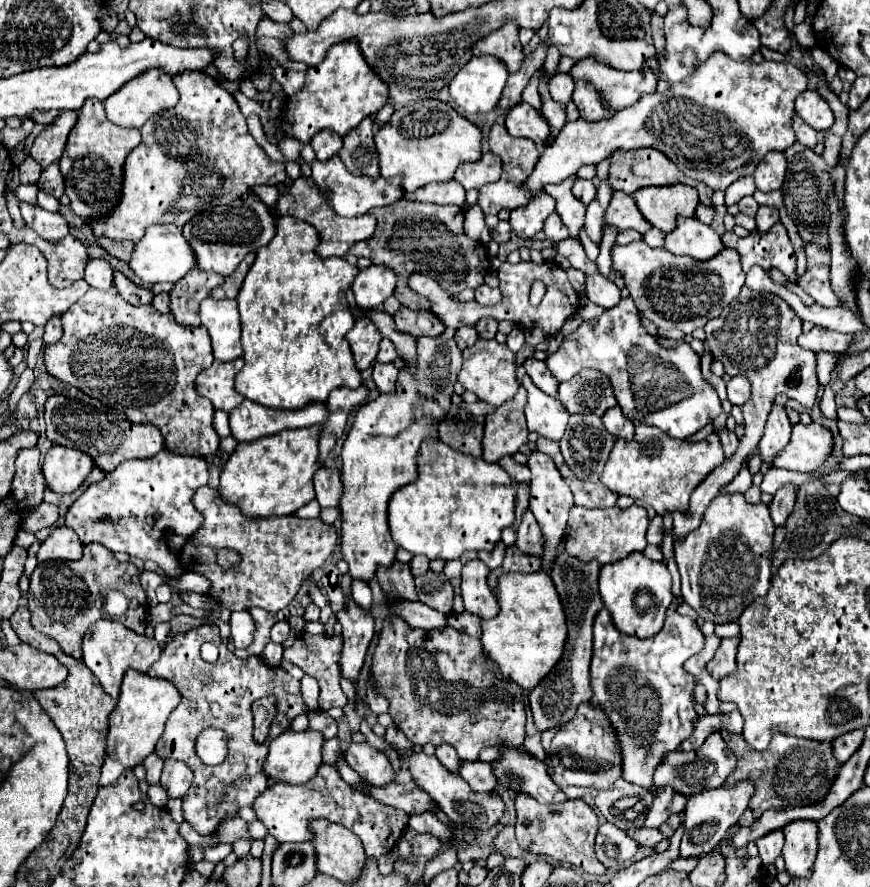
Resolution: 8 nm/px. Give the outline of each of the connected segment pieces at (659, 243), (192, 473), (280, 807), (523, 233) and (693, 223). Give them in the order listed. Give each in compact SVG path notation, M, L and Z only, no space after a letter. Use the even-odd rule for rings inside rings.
M651 228L643 234L643 240L652 248L664 247L664 233L657 228Z
M160 450L154 458L126 460L98 484L92 484L70 508L68 528L78 532L82 544L98 542L110 552L126 552L140 560L154 560L176 578L176 558L166 550L166 528L190 538L202 524L202 516L192 504L194 492L208 484L208 464L200 456L178 456ZM158 522L158 536L156 536Z
M322 764L318 768L318 774L306 784L270 784L254 800L252 808L256 812L256 818L266 826L268 834L274 836L280 844L312 840L308 822L314 818L324 818L352 830L362 840L368 858L378 858L392 852L410 820L410 816L402 810L396 810L392 806L378 806L378 802L372 802L372 798L352 790L352 786L340 778L338 770L332 764Z
M536 194L528 206L512 210L508 222L520 238L530 240L542 230L544 220L554 212L554 208L556 208L556 202L552 196Z
M678 218L674 232L666 234L666 248L672 254L686 254L696 260L714 258L724 246L712 226L702 224L698 218Z

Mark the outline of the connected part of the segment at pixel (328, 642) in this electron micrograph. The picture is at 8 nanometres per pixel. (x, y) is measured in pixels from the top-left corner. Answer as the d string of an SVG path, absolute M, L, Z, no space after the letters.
M302 634L296 638L292 648L284 650L284 660L290 660L292 664L296 664L300 670L304 670L304 674L312 676L318 680L320 684L320 710L328 710L332 706L344 706L348 700L340 688L340 652L342 652L342 638L340 636L310 636L310 634Z

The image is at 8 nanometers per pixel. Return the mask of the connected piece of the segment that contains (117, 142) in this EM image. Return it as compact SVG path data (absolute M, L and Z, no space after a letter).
M88 98L88 102L80 110L78 122L72 128L64 154L58 162L60 172L66 178L66 194L72 200L70 206L82 220L104 216L116 206L116 200L120 198L124 158L138 144L140 130L120 128L108 122L102 102L96 102L96 98Z

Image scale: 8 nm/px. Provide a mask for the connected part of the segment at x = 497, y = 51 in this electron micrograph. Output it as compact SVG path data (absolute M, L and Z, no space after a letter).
M508 22L504 30L496 30L496 34L488 34L488 38L476 42L472 52L474 56L482 56L482 54L496 56L506 64L508 72L518 72L524 60L522 44L518 40L518 26L512 26L512 22Z

